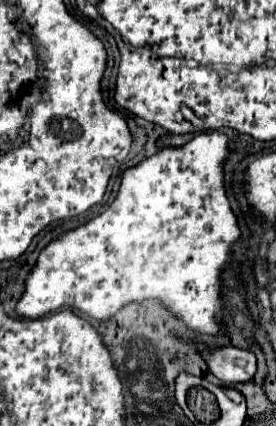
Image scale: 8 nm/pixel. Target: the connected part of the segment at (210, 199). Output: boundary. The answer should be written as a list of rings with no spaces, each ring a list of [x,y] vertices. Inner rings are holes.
[[[201,133],[195,139],[191,139],[187,145],[179,147],[179,149],[163,149],[157,155],[145,159],[143,163],[139,163],[133,169],[127,169],[123,173],[123,183],[119,189],[117,199],[113,201],[113,205],[103,211],[99,217],[87,221],[83,227],[77,227],[73,231],[67,231],[65,235],[61,235],[59,239],[51,241],[39,255],[37,265],[33,267],[33,271],[29,273],[27,281],[25,281],[25,293],[21,295],[21,299],[17,301],[17,315],[21,317],[43,317],[51,311],[57,311],[61,307],[77,307],[81,313],[99,319],[99,321],[107,321],[111,319],[123,305],[131,303],[131,301],[145,301],[145,299],[161,299],[161,303],[165,307],[169,307],[181,321],[187,323],[187,327],[191,331],[205,331],[209,335],[217,335],[223,327],[217,323],[217,315],[221,315],[221,297],[219,297],[219,271],[223,267],[223,263],[227,261],[227,253],[231,253],[231,247],[239,241],[241,231],[237,225],[237,219],[229,207],[229,201],[225,197],[225,187],[223,187],[223,163],[229,155],[227,149],[227,137],[223,133]]]

